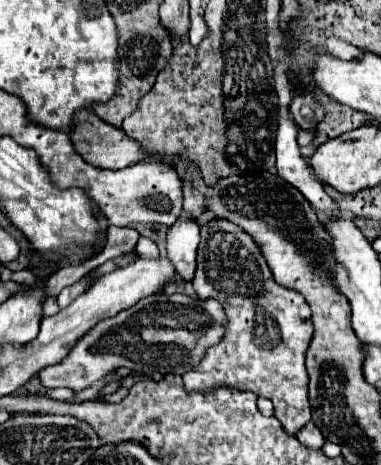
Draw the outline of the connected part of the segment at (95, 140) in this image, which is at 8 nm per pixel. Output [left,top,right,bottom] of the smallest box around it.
[70,108,162,170]

